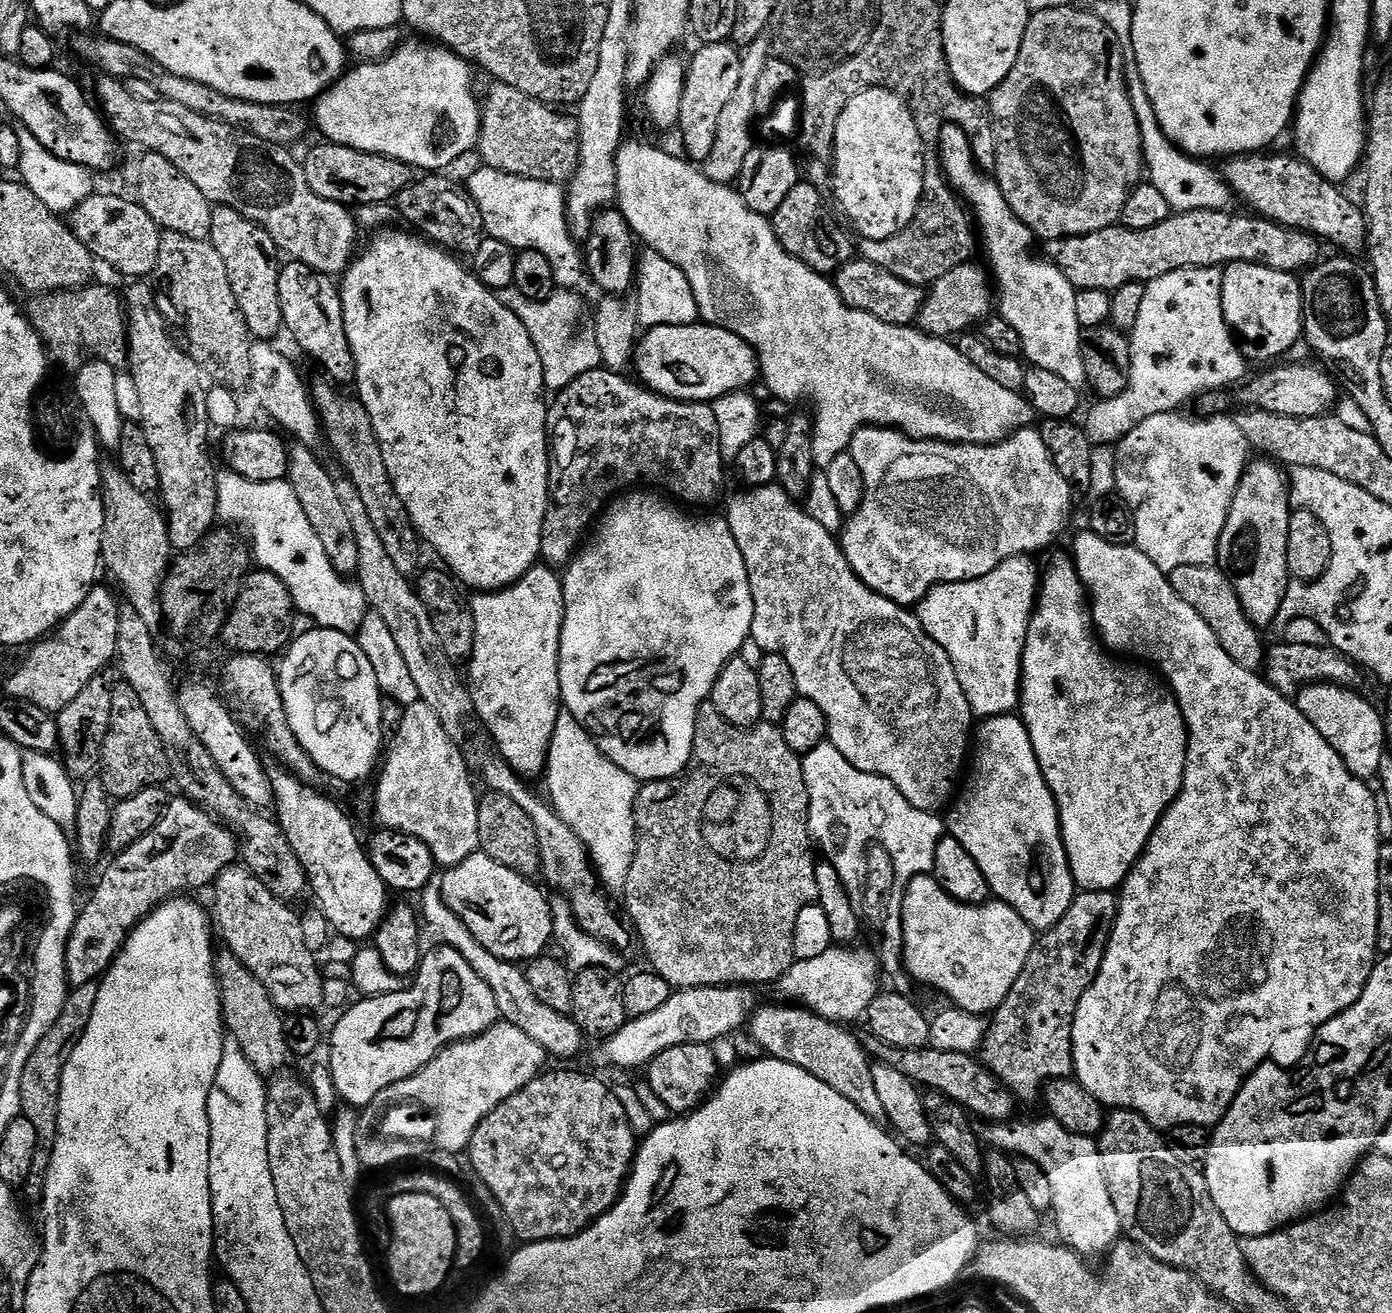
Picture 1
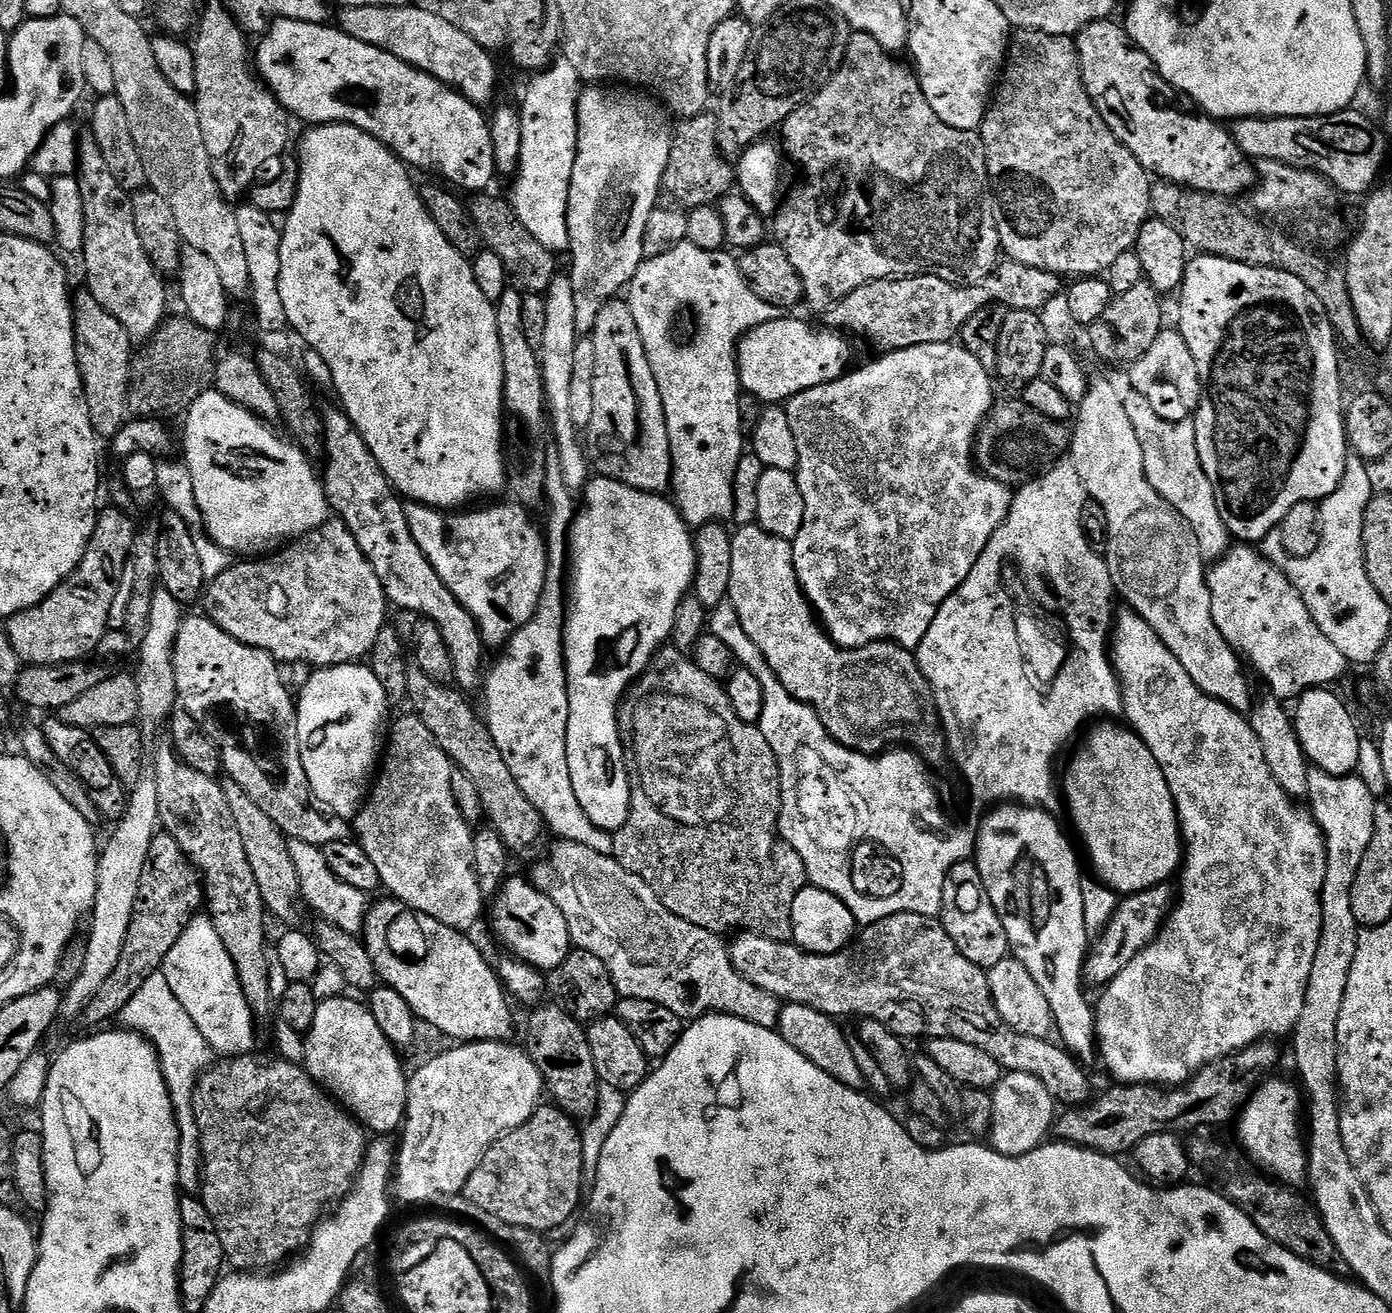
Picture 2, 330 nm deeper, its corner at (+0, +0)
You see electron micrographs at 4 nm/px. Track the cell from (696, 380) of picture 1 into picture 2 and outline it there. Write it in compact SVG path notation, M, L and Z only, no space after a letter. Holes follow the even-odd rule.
M787 318L766 322L762 326L750 329L739 342L736 349L736 366L740 369L740 387L745 393L765 400L768 406L780 406L819 384L829 384L840 379L849 371L848 363L852 360L852 348L848 345L849 337L836 330L819 332L811 328L804 320Z

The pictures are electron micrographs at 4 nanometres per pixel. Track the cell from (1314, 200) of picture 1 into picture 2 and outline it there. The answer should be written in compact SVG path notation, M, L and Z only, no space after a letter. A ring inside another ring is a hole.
M1111 19L1094 22L1077 32L1074 39L1076 52L1080 55L1082 82L1098 114L1102 114L1102 122L1110 126L1114 138L1118 138L1118 142L1122 142L1122 146L1126 146L1126 150L1130 150L1130 154L1134 154L1134 158L1138 158L1141 166L1157 181L1180 184L1194 192L1209 192L1229 198L1240 198L1236 196L1244 191L1247 193L1254 180L1254 164L1234 142L1231 131L1207 115L1191 116L1188 112L1172 108L1174 89L1152 67L1152 59L1128 37L1127 27L1123 23L1112 23Z

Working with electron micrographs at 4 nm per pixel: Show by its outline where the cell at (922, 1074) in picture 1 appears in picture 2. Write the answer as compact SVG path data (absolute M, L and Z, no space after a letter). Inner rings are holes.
M1265 1038L1249 1048L1243 1048L1229 1056L1210 1062L1201 1072L1189 1078L1179 1086L1161 1086L1158 1084L1120 1084L1112 1086L1109 1092L1093 1099L1087 1106L1068 1106L1057 1115L1054 1125L1054 1136L1057 1141L1073 1144L1075 1148L1089 1148L1092 1152L1102 1152L1106 1156L1119 1157L1120 1152L1131 1153L1132 1149L1142 1142L1142 1138L1150 1138L1150 1134L1166 1134L1175 1132L1185 1134L1195 1128L1212 1128L1215 1124L1231 1125L1239 1117L1240 1109L1248 1103L1253 1092L1273 1075L1272 1072L1280 1064L1279 1043Z

